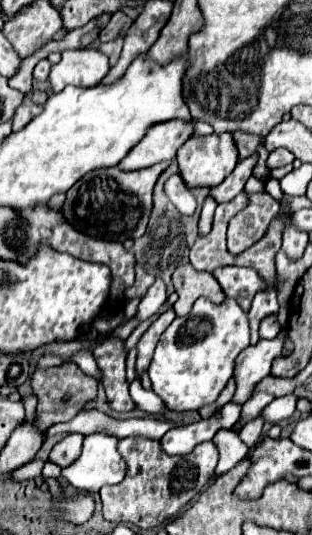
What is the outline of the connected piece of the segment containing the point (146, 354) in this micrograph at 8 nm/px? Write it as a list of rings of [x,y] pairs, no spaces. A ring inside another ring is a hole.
[[[172,310],[164,312],[164,314],[148,328],[148,332],[140,338],[140,342],[138,342],[138,360],[136,360],[136,370],[138,370],[138,374],[142,374],[142,372],[148,370],[148,364],[150,364],[150,360],[152,360],[152,354],[154,354],[154,348],[156,348],[156,344],[158,344],[158,338],[160,338],[160,334],[170,326],[170,322],[172,322],[174,318],[176,318],[176,314],[174,314]]]

